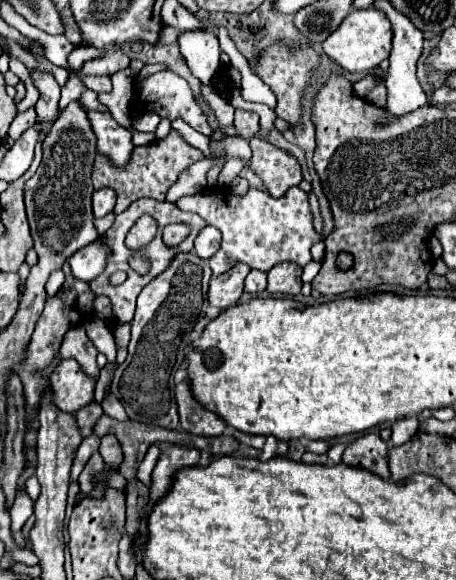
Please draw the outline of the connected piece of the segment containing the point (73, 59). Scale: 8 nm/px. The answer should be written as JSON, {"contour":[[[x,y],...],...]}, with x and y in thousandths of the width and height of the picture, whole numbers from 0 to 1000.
{"contour":[[[164,81],[151,95],[147,95],[147,109],[151,109],[151,116],[160,119],[160,122],[169,122],[186,105],[195,105],[195,102],[204,102],[204,98],[213,98],[217,95],[217,88],[213,84],[186,84],[186,81]]]}

